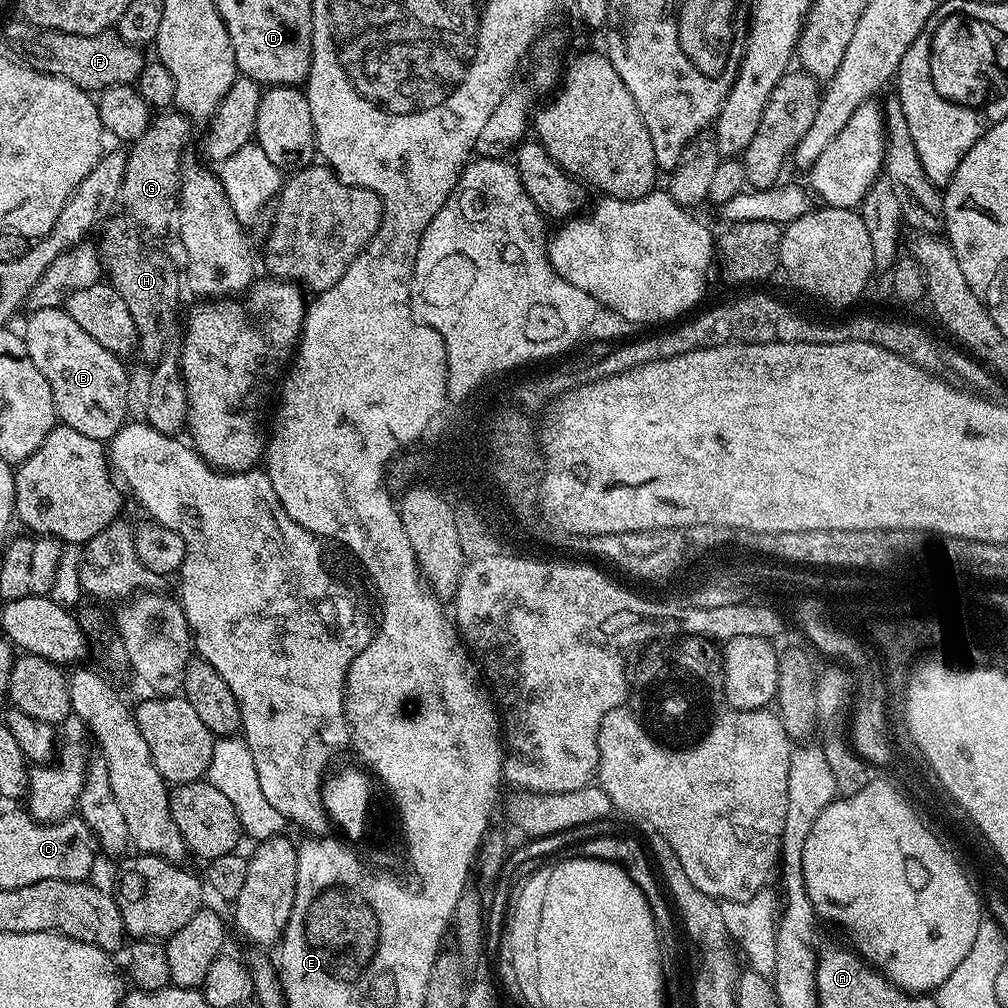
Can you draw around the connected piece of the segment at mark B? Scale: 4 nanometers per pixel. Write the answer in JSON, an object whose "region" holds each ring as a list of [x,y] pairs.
{"region":[[[63,307],[38,309],[33,311],[22,327],[24,345],[34,358],[34,366],[42,370],[42,378],[50,382],[50,390],[54,394],[56,414],[59,423],[70,426],[70,430],[78,430],[78,434],[86,434],[86,438],[94,438],[101,442],[110,442],[114,434],[129,419],[128,416],[128,372],[124,369],[125,361],[115,356],[106,346],[101,346]]]}

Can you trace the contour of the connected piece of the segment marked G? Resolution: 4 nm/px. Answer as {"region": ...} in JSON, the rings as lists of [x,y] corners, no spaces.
{"region":[[[164,110],[153,115],[146,134],[131,141],[126,155],[126,174],[122,182],[119,203],[129,212],[131,223],[137,229],[145,228],[152,236],[160,236],[168,227],[173,227],[178,212],[178,185],[182,163],[180,155],[194,131],[194,125],[179,110]]]}

